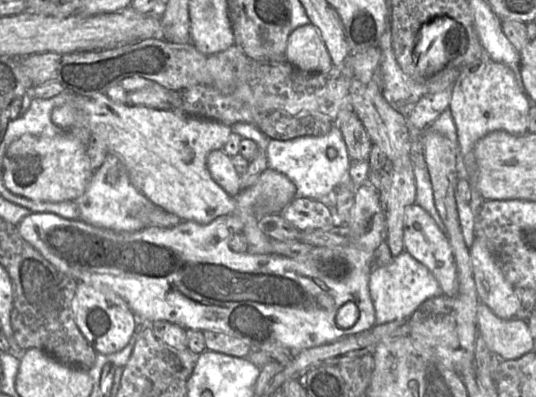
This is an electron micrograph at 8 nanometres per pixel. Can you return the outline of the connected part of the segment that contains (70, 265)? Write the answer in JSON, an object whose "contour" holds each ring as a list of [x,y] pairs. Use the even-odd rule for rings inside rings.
{"contour":[[[266,169],[261,173],[255,184],[235,196],[236,210],[233,213],[220,216],[208,224],[182,221],[180,224],[170,228],[146,227],[133,232],[119,232],[91,225],[81,219],[66,219],[54,213],[32,213],[23,218],[16,227],[23,239],[36,248],[45,259],[61,272],[72,276],[78,282],[90,284],[100,291],[111,291],[117,294],[128,304],[132,312],[140,320],[150,322],[164,320],[177,324],[186,330],[222,332],[244,341],[254,350],[263,350],[273,346],[284,346],[292,351],[300,352],[308,348],[332,343],[345,336],[369,331],[376,325],[375,309],[369,292],[369,278],[374,269],[374,255],[381,241],[384,228],[384,214],[378,190],[372,184],[364,183],[357,186],[355,191],[354,205],[350,212],[350,221],[347,224],[351,233],[350,241],[347,245],[313,247],[308,254],[299,258],[272,254],[236,253],[230,250],[228,246],[229,239],[233,234],[242,232],[247,218],[255,218],[259,221],[265,216],[280,214],[295,197],[297,197],[296,187],[287,176],[278,171]]]}

